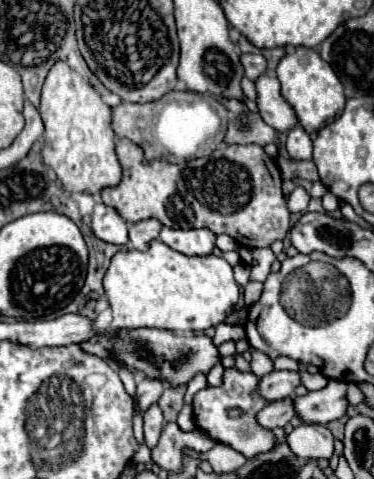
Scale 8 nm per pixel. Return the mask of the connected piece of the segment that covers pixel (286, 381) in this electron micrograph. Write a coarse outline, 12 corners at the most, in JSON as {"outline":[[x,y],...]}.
{"outline":[[269,372],[257,392],[265,402],[295,394],[299,374]]}

